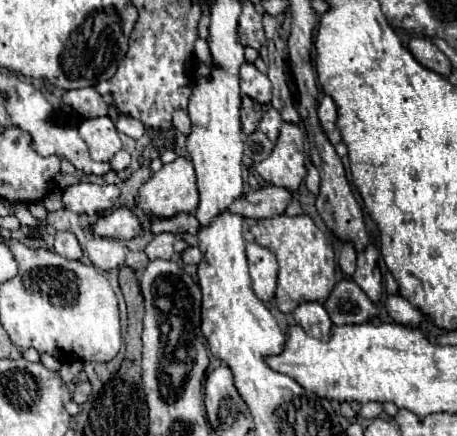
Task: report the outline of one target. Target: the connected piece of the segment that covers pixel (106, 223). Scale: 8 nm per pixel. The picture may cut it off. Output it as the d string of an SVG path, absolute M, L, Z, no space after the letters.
M118 208L108 216L102 216L94 222L92 230L98 236L106 236L106 238L134 238L142 232L142 224L146 222L146 218L138 218L136 214L132 214L128 208Z

